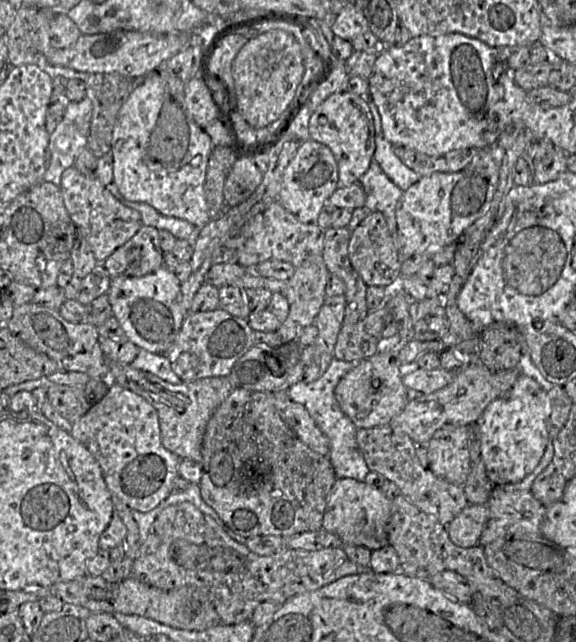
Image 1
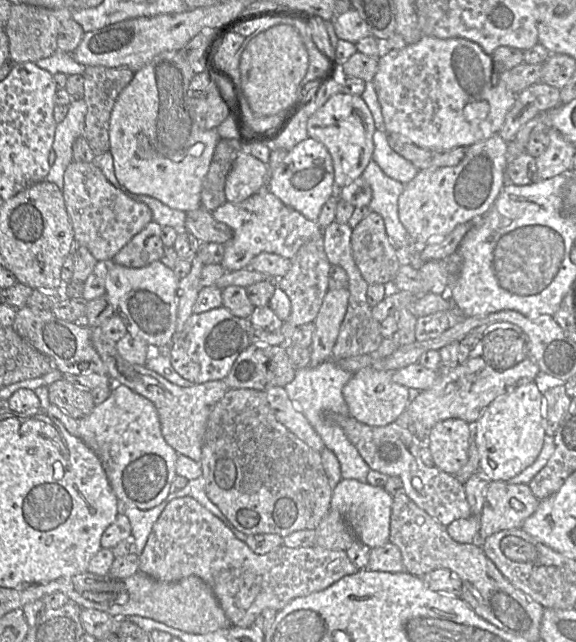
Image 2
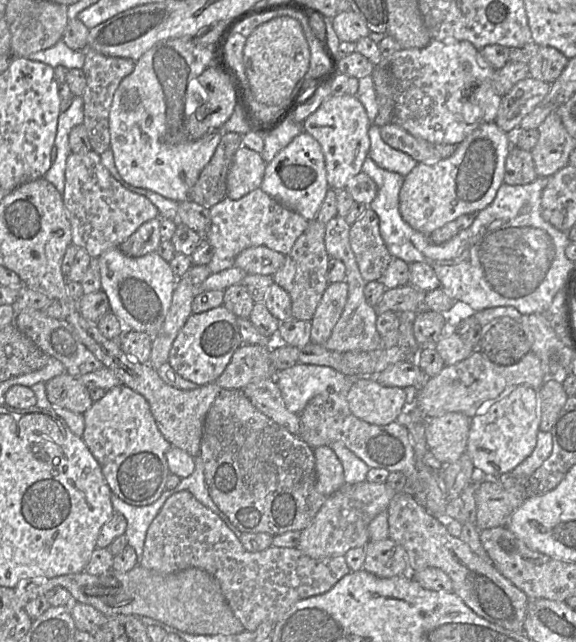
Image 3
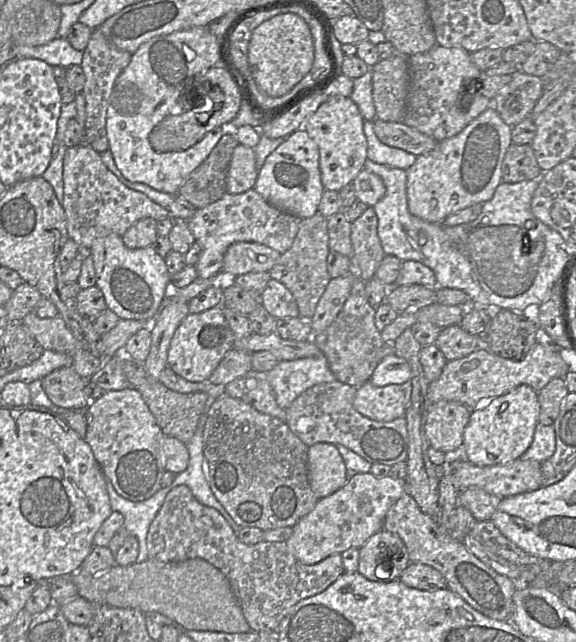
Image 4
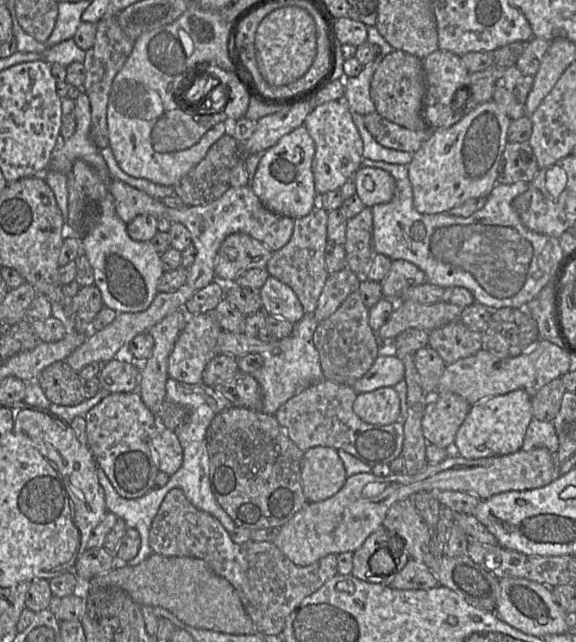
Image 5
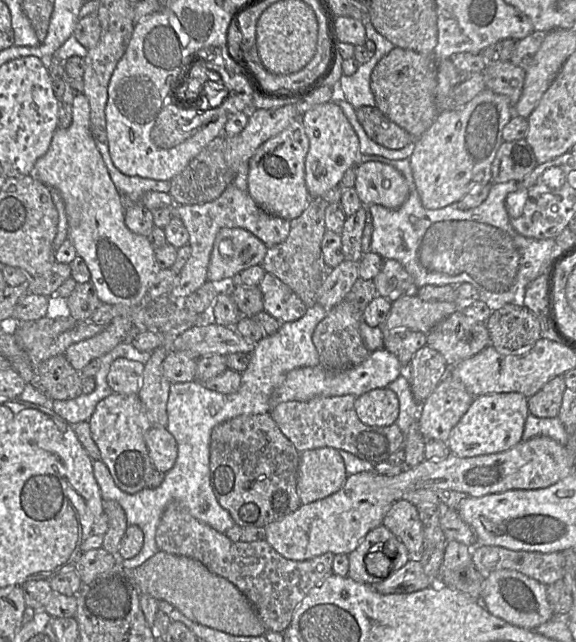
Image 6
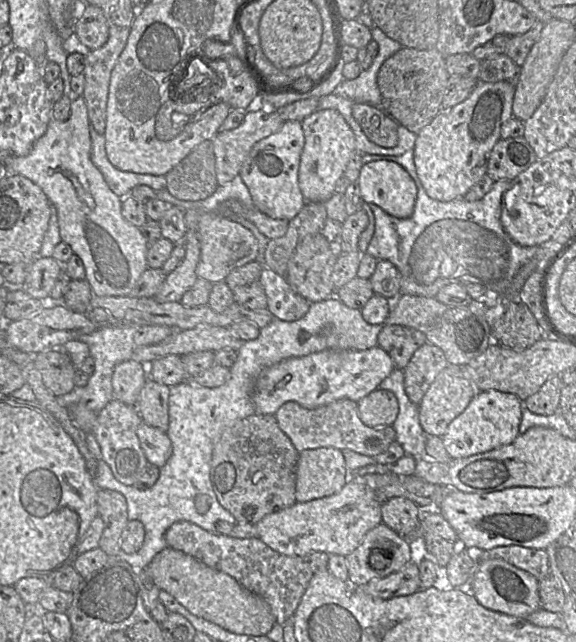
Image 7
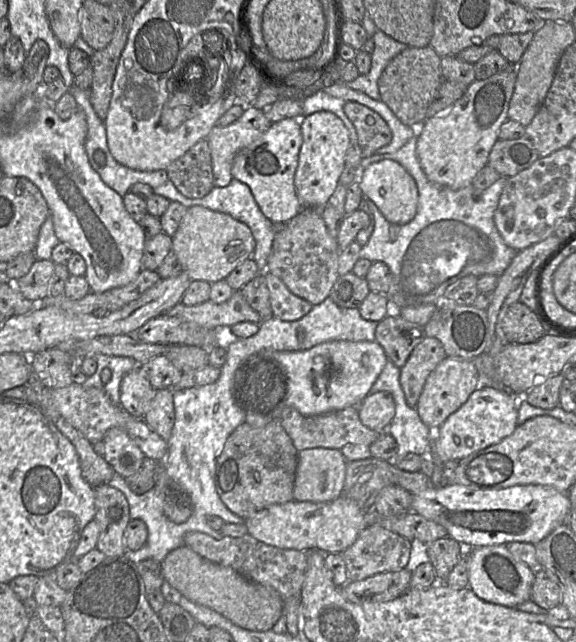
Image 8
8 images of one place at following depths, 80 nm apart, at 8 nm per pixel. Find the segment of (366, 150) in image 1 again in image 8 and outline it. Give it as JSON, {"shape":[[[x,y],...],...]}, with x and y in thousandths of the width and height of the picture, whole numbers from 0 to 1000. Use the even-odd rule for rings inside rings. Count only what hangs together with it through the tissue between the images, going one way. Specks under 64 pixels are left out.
{"shape":[[[571,173],[547,174],[521,184],[526,221],[510,276],[516,307],[524,326],[559,326],[589,287],[601,257],[608,209],[594,187]]]}

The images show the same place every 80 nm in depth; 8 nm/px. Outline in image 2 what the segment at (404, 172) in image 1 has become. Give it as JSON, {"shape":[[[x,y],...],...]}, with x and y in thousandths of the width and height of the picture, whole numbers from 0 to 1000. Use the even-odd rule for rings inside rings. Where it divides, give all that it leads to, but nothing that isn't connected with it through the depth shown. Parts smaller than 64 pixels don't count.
{"shape":[[[667,201],[651,202],[648,221],[646,249],[674,276],[705,288],[726,271],[727,265],[712,251],[675,227],[674,207]]]}

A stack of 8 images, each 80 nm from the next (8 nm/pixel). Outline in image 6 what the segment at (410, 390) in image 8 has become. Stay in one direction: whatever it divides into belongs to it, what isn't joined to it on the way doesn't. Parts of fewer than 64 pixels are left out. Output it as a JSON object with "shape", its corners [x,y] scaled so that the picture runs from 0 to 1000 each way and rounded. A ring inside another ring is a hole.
{"shape":[[[738,537],[712,565],[712,606],[724,628],[734,628],[780,578],[767,553]]]}

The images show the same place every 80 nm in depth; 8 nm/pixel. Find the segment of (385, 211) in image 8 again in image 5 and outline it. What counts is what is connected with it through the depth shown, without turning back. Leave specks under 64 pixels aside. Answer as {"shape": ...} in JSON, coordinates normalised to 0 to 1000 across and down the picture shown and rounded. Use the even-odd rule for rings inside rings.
{"shape":[[[625,260],[615,271],[618,304],[634,322],[674,316],[688,298],[686,279],[670,266]]]}

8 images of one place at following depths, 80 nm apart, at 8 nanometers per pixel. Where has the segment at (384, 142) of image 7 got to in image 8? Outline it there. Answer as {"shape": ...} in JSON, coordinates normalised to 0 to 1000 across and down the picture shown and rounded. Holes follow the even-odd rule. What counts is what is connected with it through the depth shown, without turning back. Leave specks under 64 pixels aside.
{"shape":[[[613,157],[599,159],[597,174],[618,201],[628,248],[679,223],[681,204],[655,174]]]}

